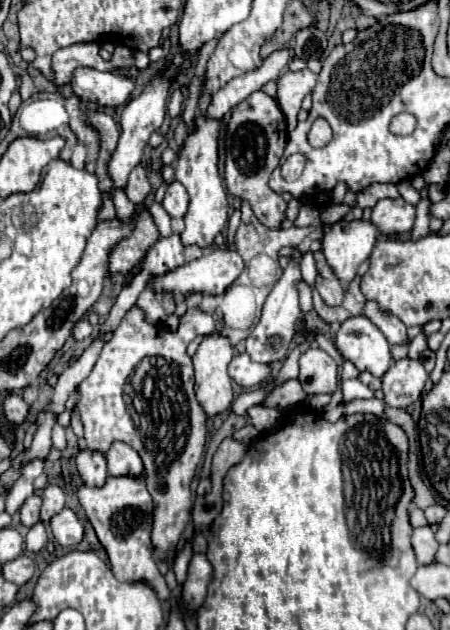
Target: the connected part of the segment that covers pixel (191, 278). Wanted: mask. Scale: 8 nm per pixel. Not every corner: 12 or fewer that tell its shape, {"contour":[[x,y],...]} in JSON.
{"contour":[[213,249],[147,287],[167,295],[221,295],[241,275],[243,259]]}

